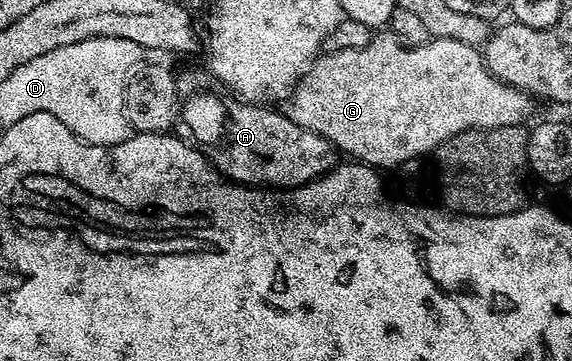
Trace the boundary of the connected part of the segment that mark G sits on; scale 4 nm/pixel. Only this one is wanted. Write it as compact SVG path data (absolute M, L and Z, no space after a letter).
M389 31L379 32L362 49L336 50L334 52L323 52L315 57L309 69L298 78L298 84L294 87L294 92L288 98L288 115L295 121L299 129L307 129L315 138L322 141L330 141L334 144L335 150L347 153L347 158L355 162L369 165L379 171L385 169L393 170L400 167L408 159L413 157L425 158L426 153L433 154L438 146L443 145L452 135L460 135L469 129L491 129L492 127L508 127L509 125L522 125L525 117L530 113L531 94L522 92L521 89L514 89L511 85L505 85L496 75L490 73L490 68L486 66L486 58L475 46L468 43L460 43L456 39L433 38L422 45L405 45L396 35Z

